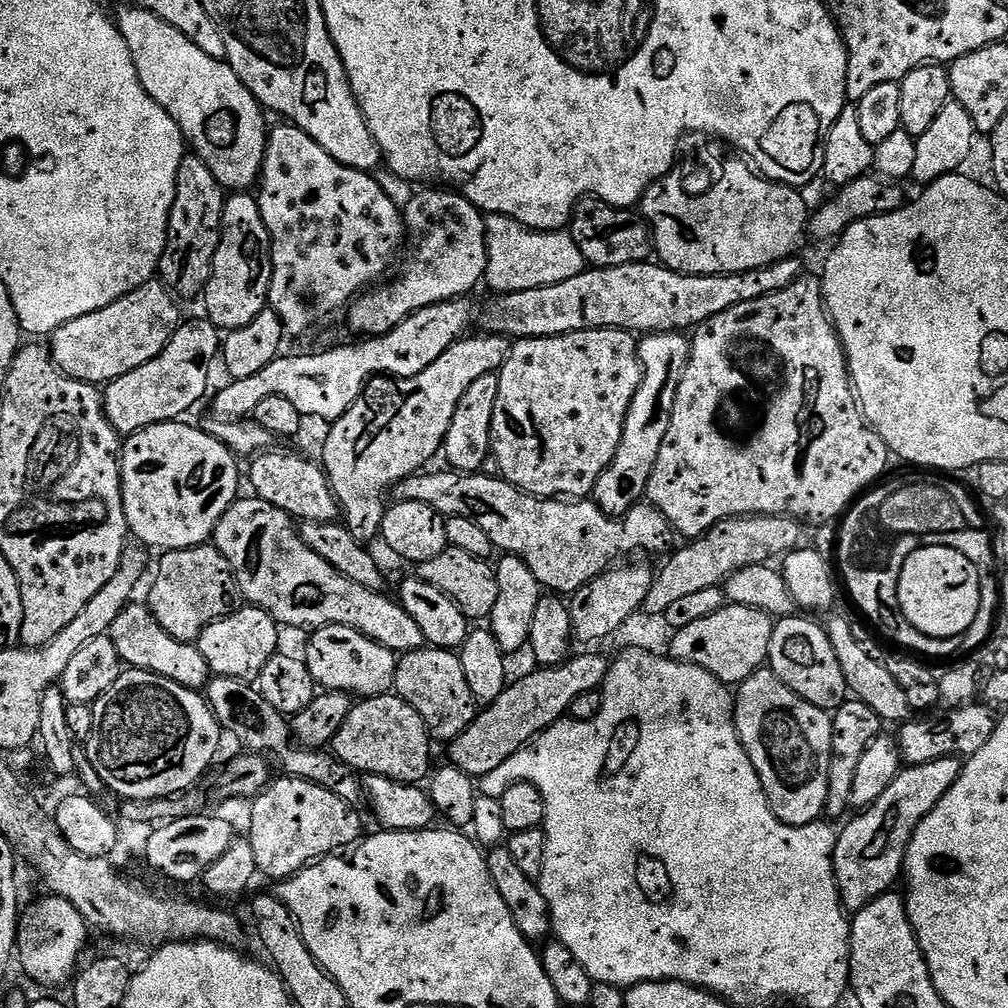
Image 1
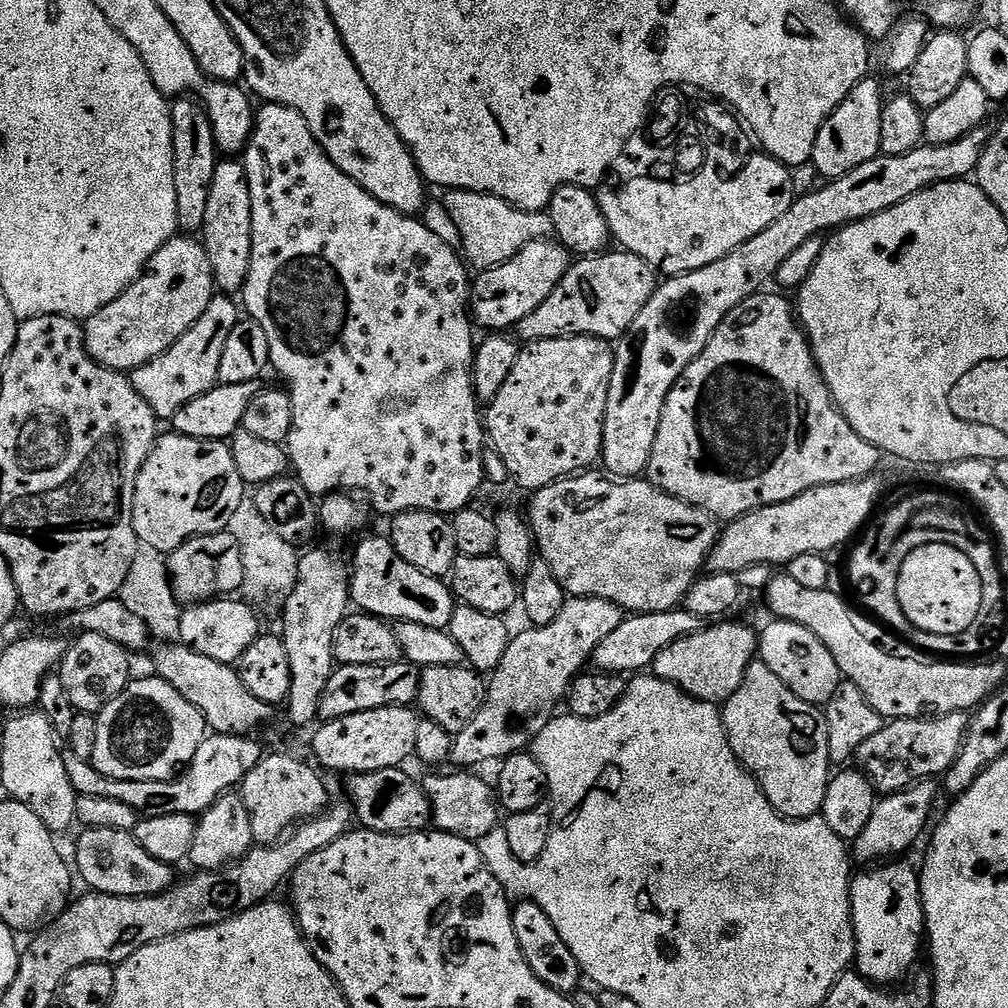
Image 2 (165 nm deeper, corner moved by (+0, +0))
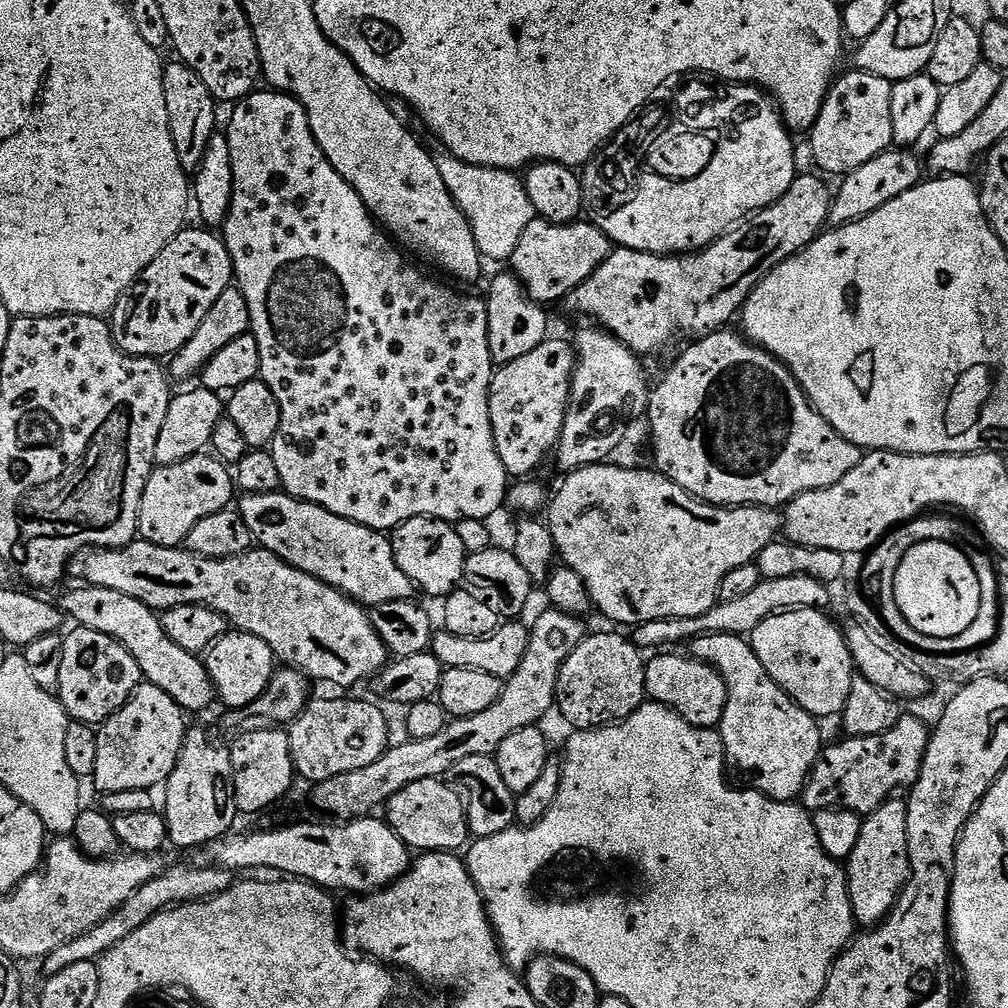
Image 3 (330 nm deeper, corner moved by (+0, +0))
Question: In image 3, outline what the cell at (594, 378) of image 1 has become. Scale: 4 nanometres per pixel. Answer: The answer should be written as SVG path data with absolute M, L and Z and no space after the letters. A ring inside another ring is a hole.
M549 338L542 346L534 346L530 354L522 354L522 358L514 358L514 362L501 364L495 369L492 385L488 391L490 402L490 422L494 442L498 450L498 458L502 458L502 466L506 466L509 477L528 478L544 459L553 455L562 434L563 423L566 422L568 399L571 394L572 375L577 364L576 349L564 340Z

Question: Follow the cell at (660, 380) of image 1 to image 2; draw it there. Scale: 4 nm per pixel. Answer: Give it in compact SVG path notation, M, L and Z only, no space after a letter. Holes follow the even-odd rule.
M984 126L976 128L958 138L958 142L925 143L910 150L910 154L876 156L840 180L825 183L825 188L820 186L805 196L797 196L778 222L750 238L750 242L738 250L726 254L726 258L718 258L718 262L710 262L710 266L702 266L702 270L669 276L657 283L650 302L642 306L642 314L634 318L630 330L620 337L614 348L614 374L610 378L600 451L603 471L617 481L635 480L647 473L662 410L678 378L682 378L690 362L706 350L726 314L761 291L767 285L764 283L775 277L778 266L782 266L802 242L835 233L845 224L898 206L898 202L918 194L923 188L971 177L990 139L989 129L986 129Z

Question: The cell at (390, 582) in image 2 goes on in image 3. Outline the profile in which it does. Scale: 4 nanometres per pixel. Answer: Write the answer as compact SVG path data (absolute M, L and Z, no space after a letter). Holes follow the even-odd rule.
M280 490L263 492L260 495L245 493L239 497L239 500L236 510L247 529L250 530L253 541L259 547L274 553L276 557L282 558L295 569L326 582L345 596L351 597L356 603L366 608L373 608L385 605L386 602L409 600L415 595L416 587L398 566L397 559L394 558L391 539L385 533L376 532L360 523L351 523L348 519L332 514L324 507L306 503L305 500L296 499Z

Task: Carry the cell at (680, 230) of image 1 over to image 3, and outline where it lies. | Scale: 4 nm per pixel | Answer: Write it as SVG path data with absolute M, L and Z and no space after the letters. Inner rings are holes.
M744 84L744 92L736 94L736 100L740 100L740 113L744 118L744 124L740 124L740 132L736 132L736 140L728 140L728 144L720 148L720 156L712 160L712 168L708 168L708 172L704 172L700 180L692 180L692 184L664 184L664 180L642 178L635 181L633 188L636 189L617 208L612 208L612 196L607 192L610 181L605 165L596 158L589 160L586 165L588 176L583 177L587 219L597 224L613 245L659 256L678 256L695 254L710 247L719 236L723 236L741 220L778 202L782 194L790 190L798 175L794 166L796 144L793 133L767 92L751 84Z

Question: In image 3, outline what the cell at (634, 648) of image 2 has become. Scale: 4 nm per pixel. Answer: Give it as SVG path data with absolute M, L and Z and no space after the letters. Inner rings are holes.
M776 574L773 580L762 578L758 582L756 589L750 594L745 594L742 598L737 598L734 602L720 600L706 614L698 614L694 618L666 618L665 620L655 620L645 624L635 625L630 639L637 648L649 650L660 650L663 644L684 644L696 640L699 636L713 636L714 634L730 634L731 636L751 637L752 632L766 618L777 616L780 612L797 612L798 610L821 610L827 609L829 585L815 580L813 576L786 576Z

